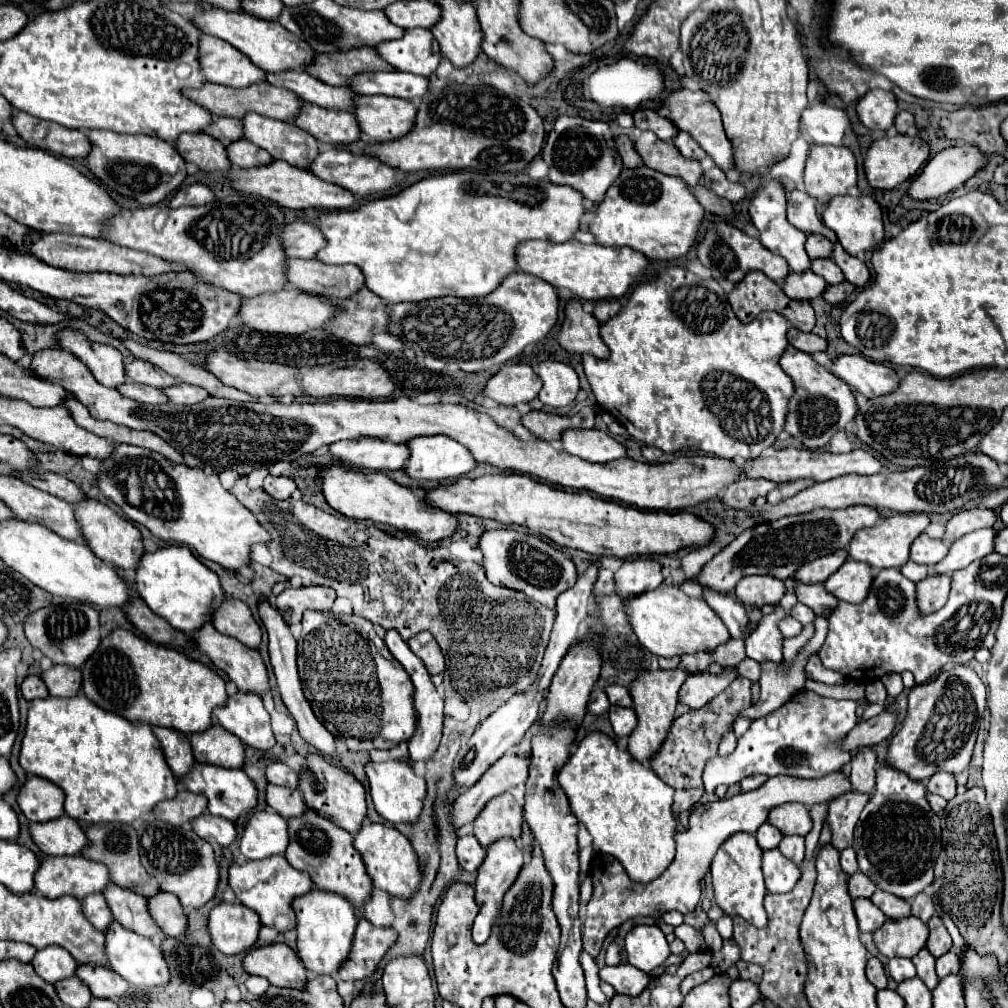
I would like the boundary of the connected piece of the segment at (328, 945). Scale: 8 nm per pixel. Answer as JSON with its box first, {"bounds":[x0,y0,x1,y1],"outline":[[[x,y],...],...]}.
{"bounds":[293,890,357,976],"outline":[[[311,890],[309,894],[293,900],[293,910],[297,914],[297,954],[301,962],[313,974],[335,976],[349,958],[353,946],[353,932],[357,928],[353,906],[339,894]]]}

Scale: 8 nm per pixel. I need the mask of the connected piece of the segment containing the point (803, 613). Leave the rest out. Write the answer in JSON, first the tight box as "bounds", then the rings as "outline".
{"bounds":[791,602,815,626],"outline":[[[797,602],[797,606],[793,608],[791,616],[793,616],[793,618],[797,618],[797,620],[799,620],[803,626],[807,626],[807,624],[813,624],[813,620],[815,620],[815,614],[813,614],[813,610],[811,610],[809,606],[801,604],[801,602]]]}

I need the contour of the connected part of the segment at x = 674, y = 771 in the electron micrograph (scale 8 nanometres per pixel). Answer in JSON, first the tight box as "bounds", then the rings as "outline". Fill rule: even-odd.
{"bounds":[651,678,751,814],"outline":[[[737,678],[725,692],[715,696],[715,700],[711,700],[705,708],[689,710],[689,712],[681,714],[679,718],[675,718],[667,740],[663,742],[661,750],[651,760],[653,772],[667,786],[671,786],[675,790],[675,802],[673,802],[675,814],[693,808],[701,800],[701,796],[705,792],[703,780],[701,780],[705,764],[713,756],[717,756],[721,736],[725,736],[725,732],[729,732],[729,728],[731,728],[733,720],[739,716],[739,712],[749,706],[751,706],[751,682],[747,678]]]}

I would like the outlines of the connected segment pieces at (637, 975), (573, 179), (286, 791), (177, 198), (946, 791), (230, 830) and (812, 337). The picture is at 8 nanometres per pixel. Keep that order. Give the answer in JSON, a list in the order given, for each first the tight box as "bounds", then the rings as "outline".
[{"bounds":[599,964,653,996],"outline":[[[619,964],[619,966],[605,966],[599,970],[599,976],[603,982],[609,982],[617,992],[627,996],[641,994],[649,982],[653,980],[651,974],[639,972],[631,964]]]},{"bounds":[543,116,623,202],"outline":[[[561,116],[557,118],[553,130],[547,136],[543,148],[543,160],[549,166],[549,180],[553,184],[567,184],[579,190],[587,200],[601,202],[613,180],[623,170],[623,164],[615,152],[615,138],[611,126],[601,120],[587,120],[581,116]]]},{"bounds":[265,786,307,820],"outline":[[[267,786],[267,796],[265,796],[267,804],[279,812],[285,820],[289,818],[297,818],[303,816],[307,810],[307,804],[303,800],[303,796],[299,794],[299,790],[291,790],[291,788],[283,788],[283,786]]]},{"bounds":[171,184,215,208],"outline":[[[193,184],[193,186],[183,186],[177,190],[177,194],[171,200],[171,208],[181,208],[181,206],[203,206],[215,200],[215,194],[209,186],[205,184]]]},{"bounds":[925,772,957,800],"outline":[[[937,772],[937,774],[933,774],[925,784],[927,784],[927,792],[939,794],[945,800],[951,800],[955,796],[957,784],[955,784],[953,774],[949,774],[949,772]]]},{"bounds":[193,814,237,848],"outline":[[[201,814],[193,820],[193,830],[197,836],[207,840],[209,844],[219,844],[223,848],[231,846],[237,840],[237,828],[233,822],[225,818],[217,818],[211,814]]]},{"bounds":[787,328,827,354],"outline":[[[791,328],[791,330],[787,332],[787,338],[789,338],[789,344],[791,344],[791,346],[795,346],[795,348],[807,352],[807,354],[827,350],[827,340],[821,338],[821,336],[817,336],[817,334],[813,334],[813,332],[811,332],[811,334],[803,334],[801,330]]]}]

